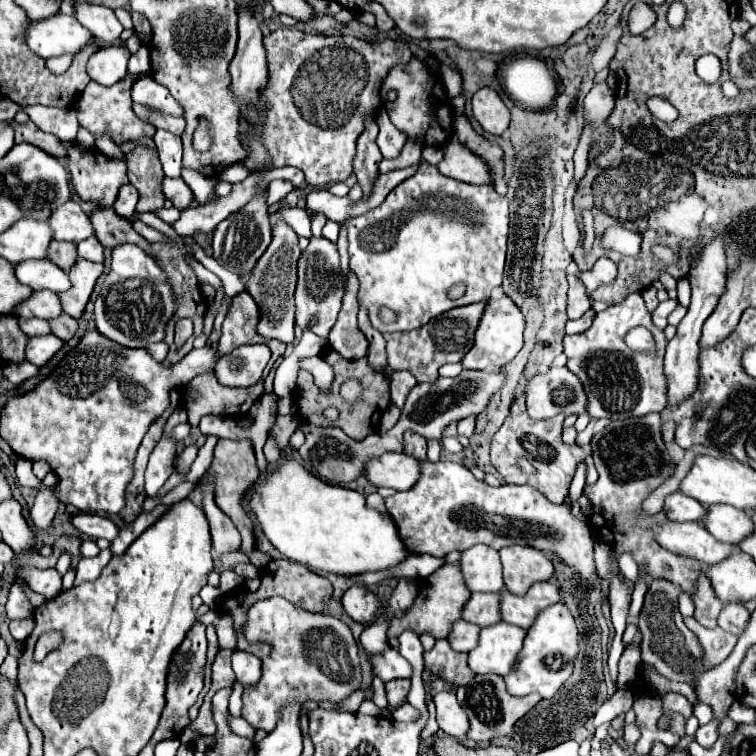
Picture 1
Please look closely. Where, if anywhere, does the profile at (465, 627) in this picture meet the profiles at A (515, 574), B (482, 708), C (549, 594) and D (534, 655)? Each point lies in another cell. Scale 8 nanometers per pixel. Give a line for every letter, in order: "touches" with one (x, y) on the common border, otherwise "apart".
A: apart
B: apart
C: apart
D: apart

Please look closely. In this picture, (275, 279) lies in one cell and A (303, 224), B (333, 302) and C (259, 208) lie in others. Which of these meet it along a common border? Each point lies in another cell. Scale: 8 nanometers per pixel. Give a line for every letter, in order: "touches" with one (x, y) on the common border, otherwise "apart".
A: touches (288, 224)
B: touches (295, 288)
C: touches (264, 252)

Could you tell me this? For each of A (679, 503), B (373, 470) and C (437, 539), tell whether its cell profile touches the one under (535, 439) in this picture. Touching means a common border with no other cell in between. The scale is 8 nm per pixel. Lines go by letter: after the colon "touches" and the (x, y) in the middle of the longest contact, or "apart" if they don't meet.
A: apart
B: apart
C: touches (536, 490)

